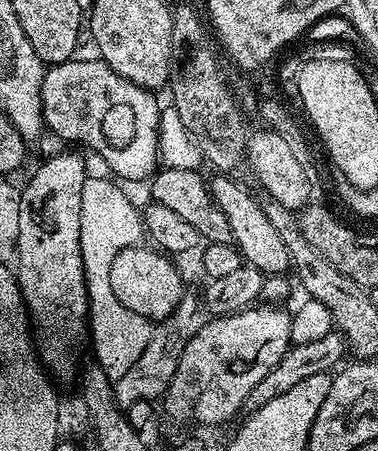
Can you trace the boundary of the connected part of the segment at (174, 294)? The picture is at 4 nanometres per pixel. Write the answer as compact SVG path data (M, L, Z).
M144 243L131 245L118 251L118 255L114 255L111 283L123 305L130 307L138 315L147 317L149 322L157 323L171 315L176 304L186 292L186 286L184 286L183 279L180 278L179 271L176 270L175 263L172 262L175 260L155 248L147 249L146 245Z

